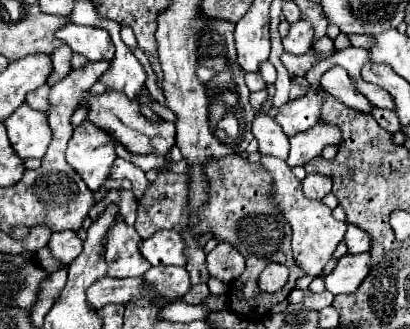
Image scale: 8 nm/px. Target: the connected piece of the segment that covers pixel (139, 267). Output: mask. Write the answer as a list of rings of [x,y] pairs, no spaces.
[[[116,222],[108,234],[106,242],[106,262],[110,266],[108,276],[112,278],[130,278],[130,276],[142,276],[146,270],[150,270],[150,262],[142,258],[140,254],[140,234],[134,230],[134,226],[128,226],[124,222]]]

